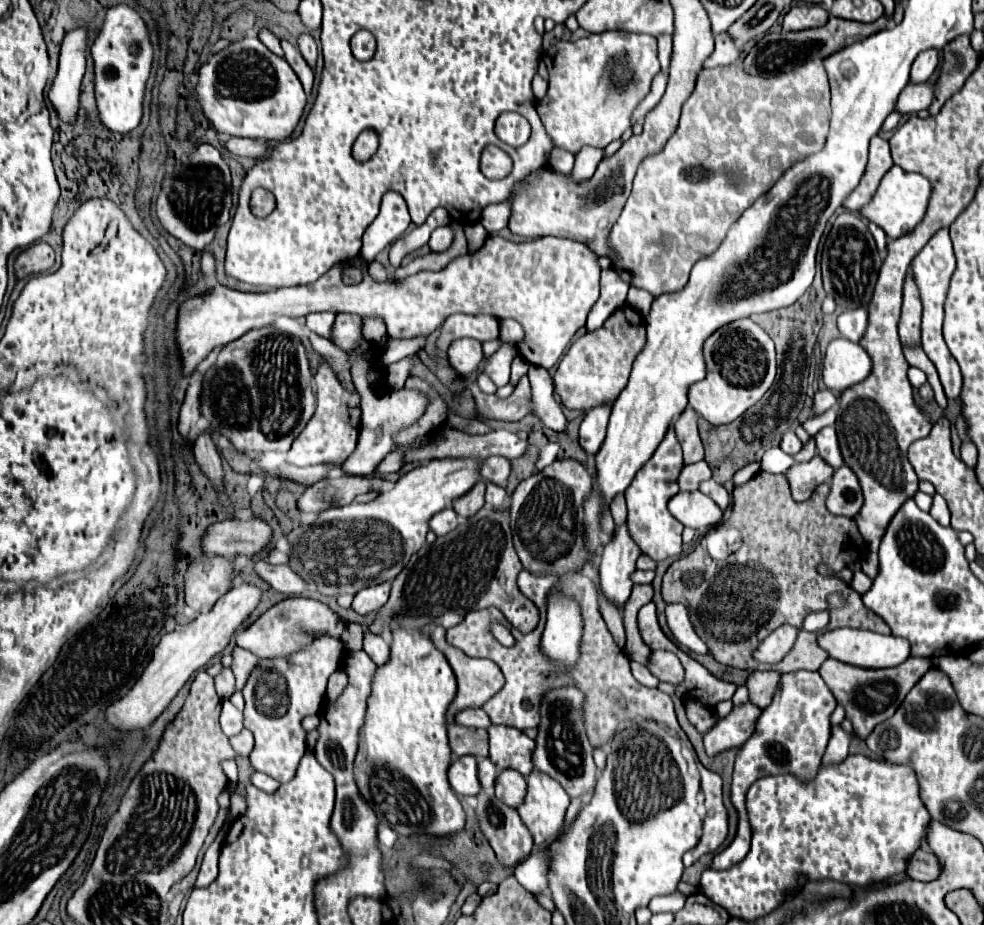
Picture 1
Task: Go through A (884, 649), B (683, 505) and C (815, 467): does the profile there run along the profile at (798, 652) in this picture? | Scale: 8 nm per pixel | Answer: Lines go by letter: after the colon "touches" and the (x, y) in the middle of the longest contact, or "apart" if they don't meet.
A: touches (858, 628)
B: touches (711, 528)
C: touches (791, 491)

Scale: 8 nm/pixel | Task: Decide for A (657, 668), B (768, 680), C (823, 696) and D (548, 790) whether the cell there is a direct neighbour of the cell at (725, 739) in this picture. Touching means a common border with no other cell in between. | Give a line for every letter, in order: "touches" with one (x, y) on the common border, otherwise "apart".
A: apart
B: touches (756, 705)
C: touches (754, 731)
D: apart

